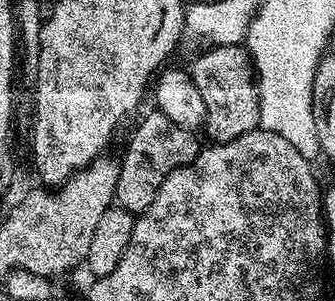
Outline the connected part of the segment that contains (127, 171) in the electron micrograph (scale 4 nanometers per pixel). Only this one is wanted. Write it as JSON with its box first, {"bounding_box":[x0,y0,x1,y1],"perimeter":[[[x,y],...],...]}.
{"bounding_box":[115,109,201,217],"perimeter":[[[151,109],[136,125],[135,132],[119,159],[115,203],[136,217],[149,209],[149,205],[153,205],[153,197],[157,197],[157,189],[161,189],[161,181],[165,181],[165,177],[169,177],[173,169],[193,162],[199,155],[201,143],[195,138],[196,132],[181,129],[181,125],[173,125],[169,117],[165,117],[158,109]]]}

